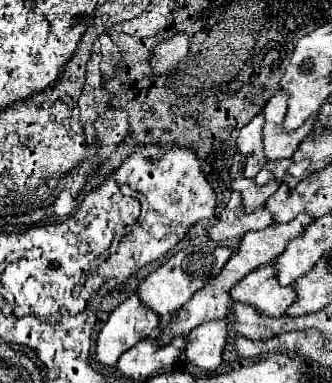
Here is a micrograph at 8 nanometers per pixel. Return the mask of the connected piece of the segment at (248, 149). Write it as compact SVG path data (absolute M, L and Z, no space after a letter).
M260 112L258 116L252 118L250 124L246 124L240 130L238 152L246 156L246 162L250 158L256 158L256 162L260 162L264 166L266 164L266 156L262 154L262 126L264 126L264 114Z

